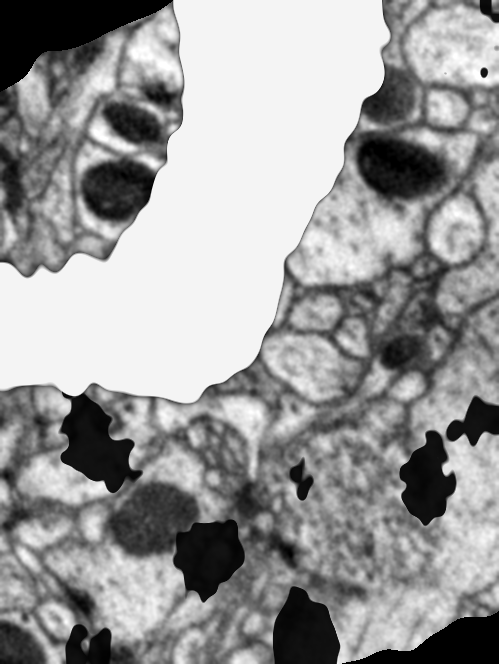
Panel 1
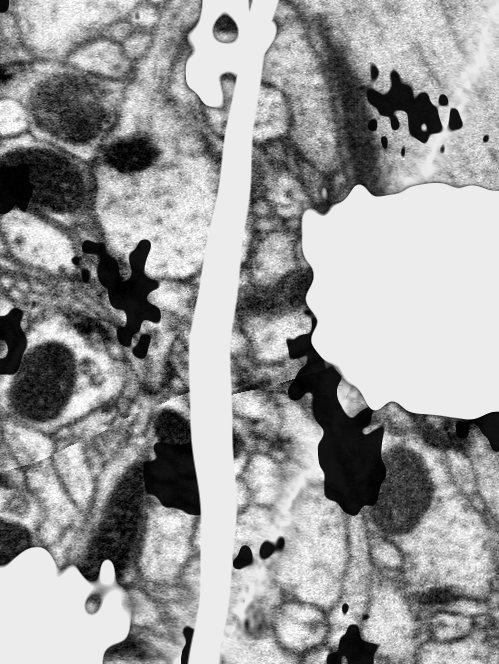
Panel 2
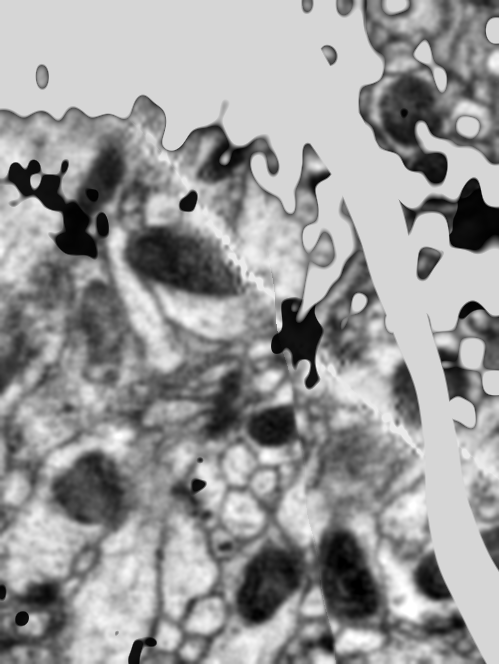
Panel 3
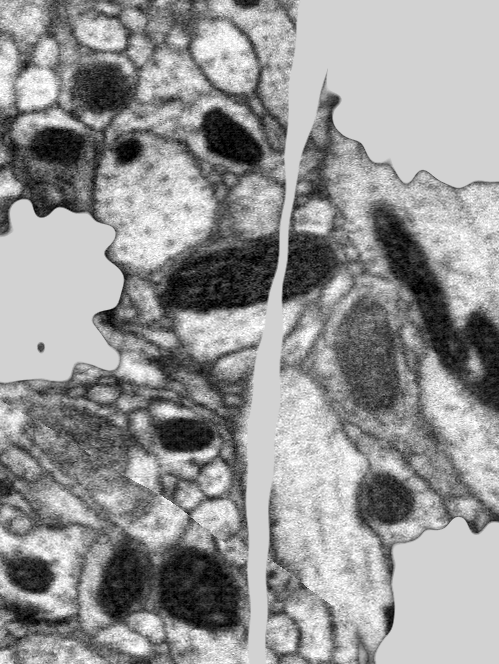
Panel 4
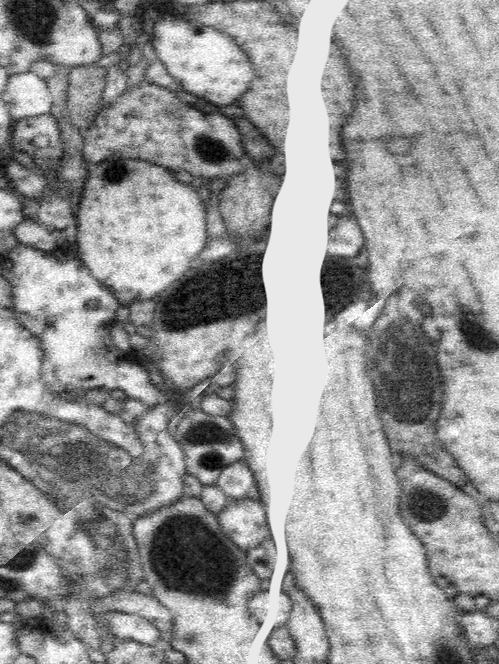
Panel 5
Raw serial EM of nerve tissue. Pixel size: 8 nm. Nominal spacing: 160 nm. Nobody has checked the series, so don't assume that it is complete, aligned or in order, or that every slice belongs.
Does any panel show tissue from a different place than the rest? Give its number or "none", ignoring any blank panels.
none

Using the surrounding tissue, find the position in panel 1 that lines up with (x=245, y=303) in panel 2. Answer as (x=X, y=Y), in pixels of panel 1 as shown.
(x=284, y=303)

